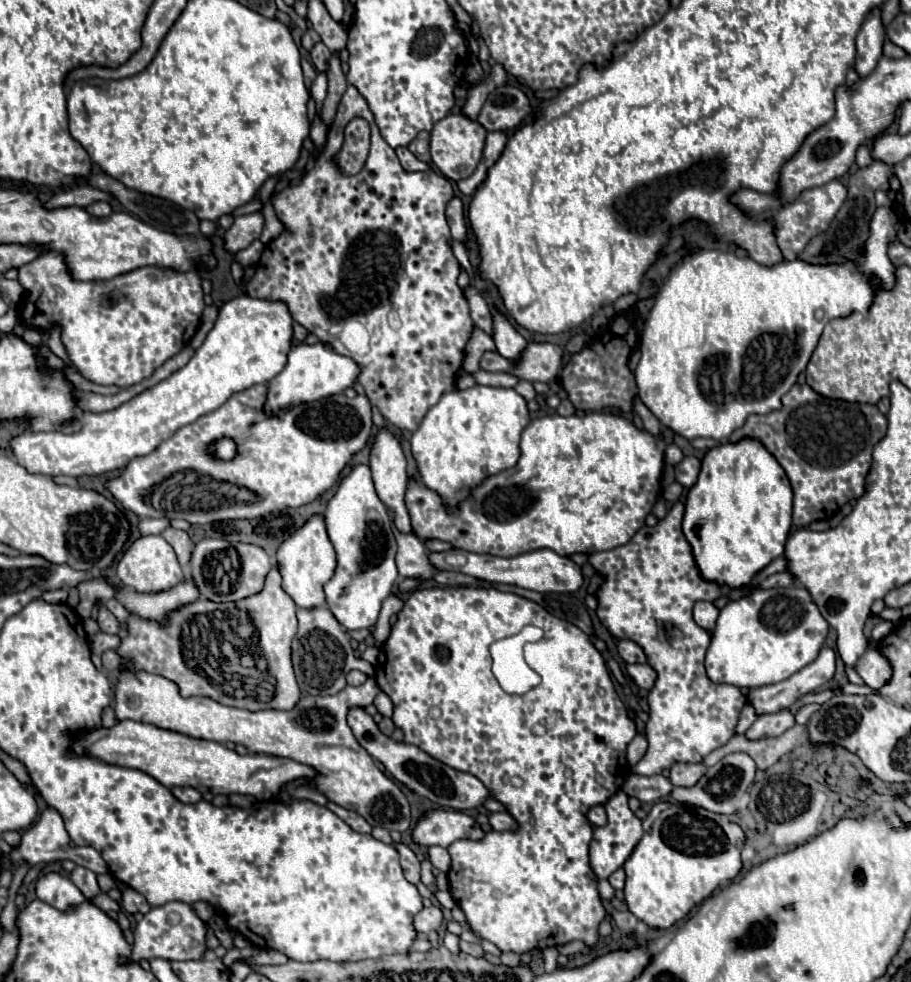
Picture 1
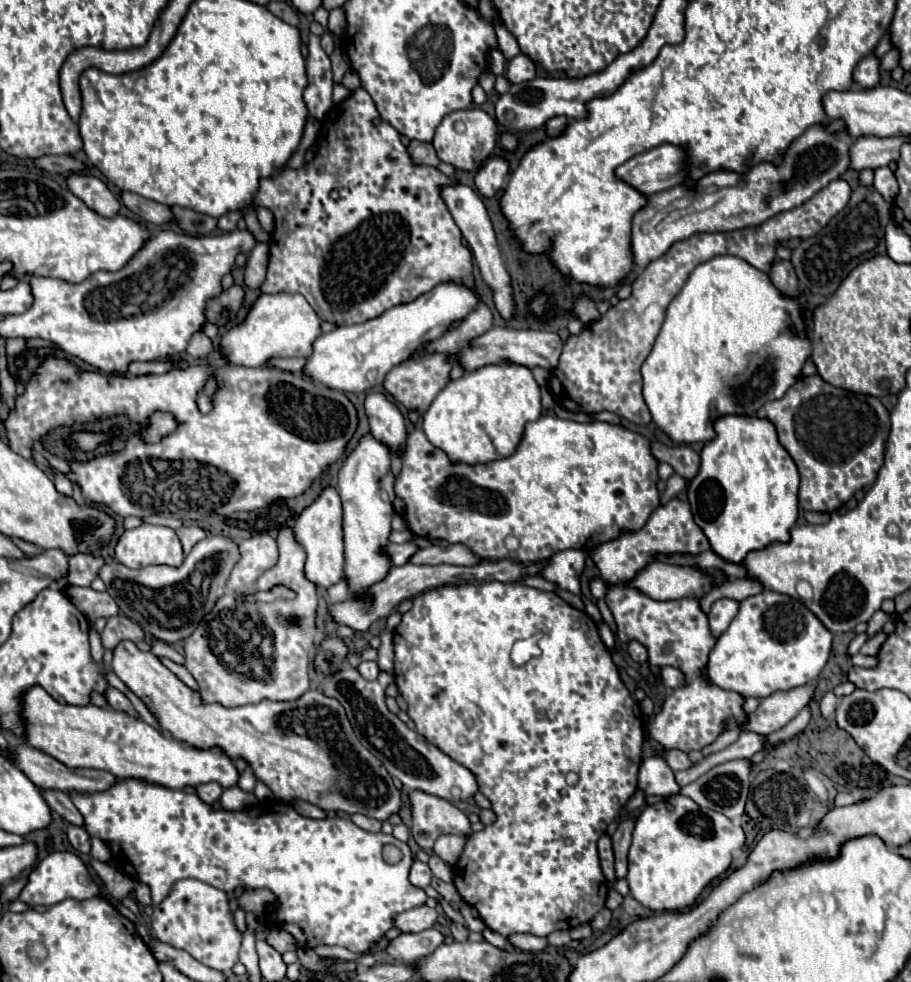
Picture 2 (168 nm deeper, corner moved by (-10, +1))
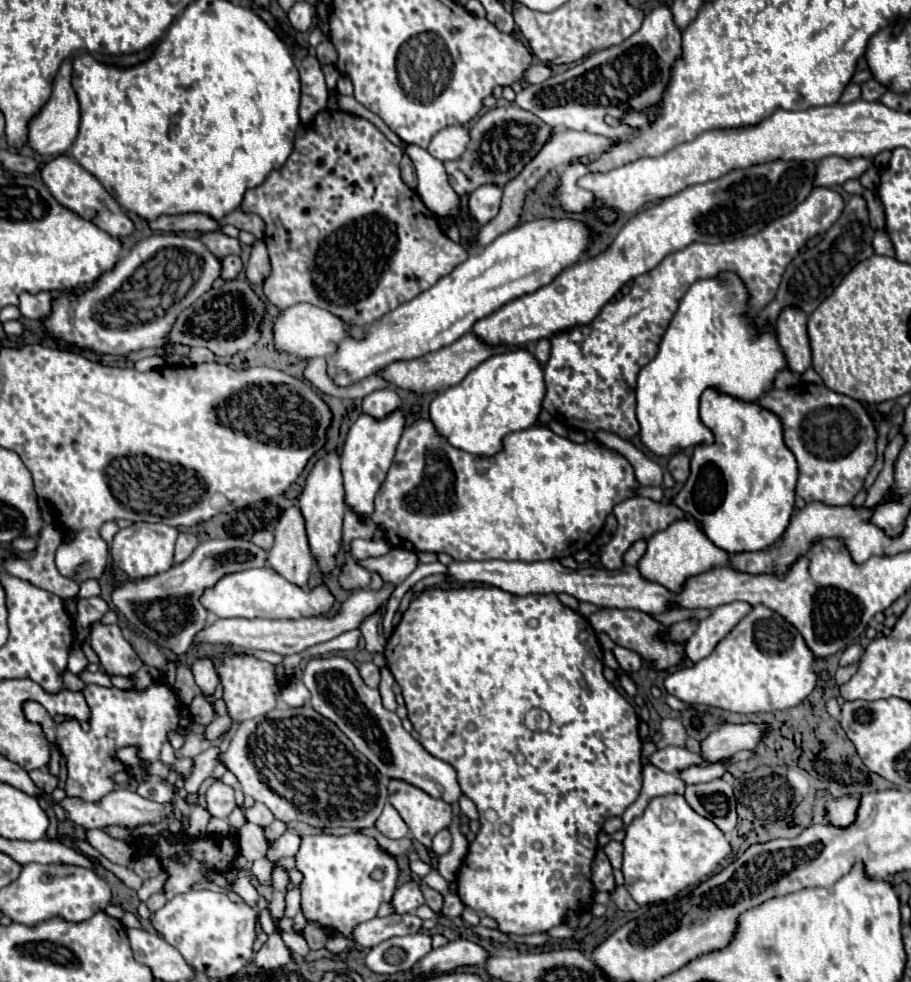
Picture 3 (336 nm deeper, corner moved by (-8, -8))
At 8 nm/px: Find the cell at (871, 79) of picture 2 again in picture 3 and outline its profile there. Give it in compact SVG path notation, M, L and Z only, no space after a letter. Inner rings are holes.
M849 83L849 87L845 87L839 103L851 103L851 101L855 101L855 99L859 99L859 97L861 97L861 85Z

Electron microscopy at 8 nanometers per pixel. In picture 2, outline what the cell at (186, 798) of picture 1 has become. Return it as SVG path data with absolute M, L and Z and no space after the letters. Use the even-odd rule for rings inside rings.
M207 782L207 784L197 786L197 796L199 796L205 804L217 802L217 800L221 798L221 794L223 794L223 788L221 788L221 784L217 784L217 782Z

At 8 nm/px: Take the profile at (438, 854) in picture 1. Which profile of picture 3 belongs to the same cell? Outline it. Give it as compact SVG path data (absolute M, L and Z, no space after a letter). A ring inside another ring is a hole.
M439 831L439 835L435 835L435 839L433 839L433 851L437 855L445 855L445 853L449 853L449 849L451 849L449 831Z

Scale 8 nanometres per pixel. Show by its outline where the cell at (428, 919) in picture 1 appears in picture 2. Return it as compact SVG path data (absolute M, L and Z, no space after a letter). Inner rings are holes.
M417 906L413 910L397 914L397 918L393 918L393 926L403 932L423 932L431 928L435 920L437 920L437 910L429 906Z

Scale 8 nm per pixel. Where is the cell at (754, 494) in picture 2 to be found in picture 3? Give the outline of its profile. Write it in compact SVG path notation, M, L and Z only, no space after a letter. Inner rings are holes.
M715 391L703 393L701 419L711 429L715 441L711 445L699 445L691 459L691 475L683 489L675 495L673 503L695 519L705 535L729 555L761 551L775 545L791 519L797 485L797 461L783 443L783 429L777 415L763 411L755 403L739 403L729 395L715 395Z

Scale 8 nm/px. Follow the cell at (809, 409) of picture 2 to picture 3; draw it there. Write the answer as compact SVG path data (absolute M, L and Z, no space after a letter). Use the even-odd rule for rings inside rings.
M799 383L789 389L771 389L759 405L781 419L783 439L799 465L797 495L805 503L823 503L829 507L849 505L861 491L863 481L877 459L877 429L865 407L833 393L825 385Z

